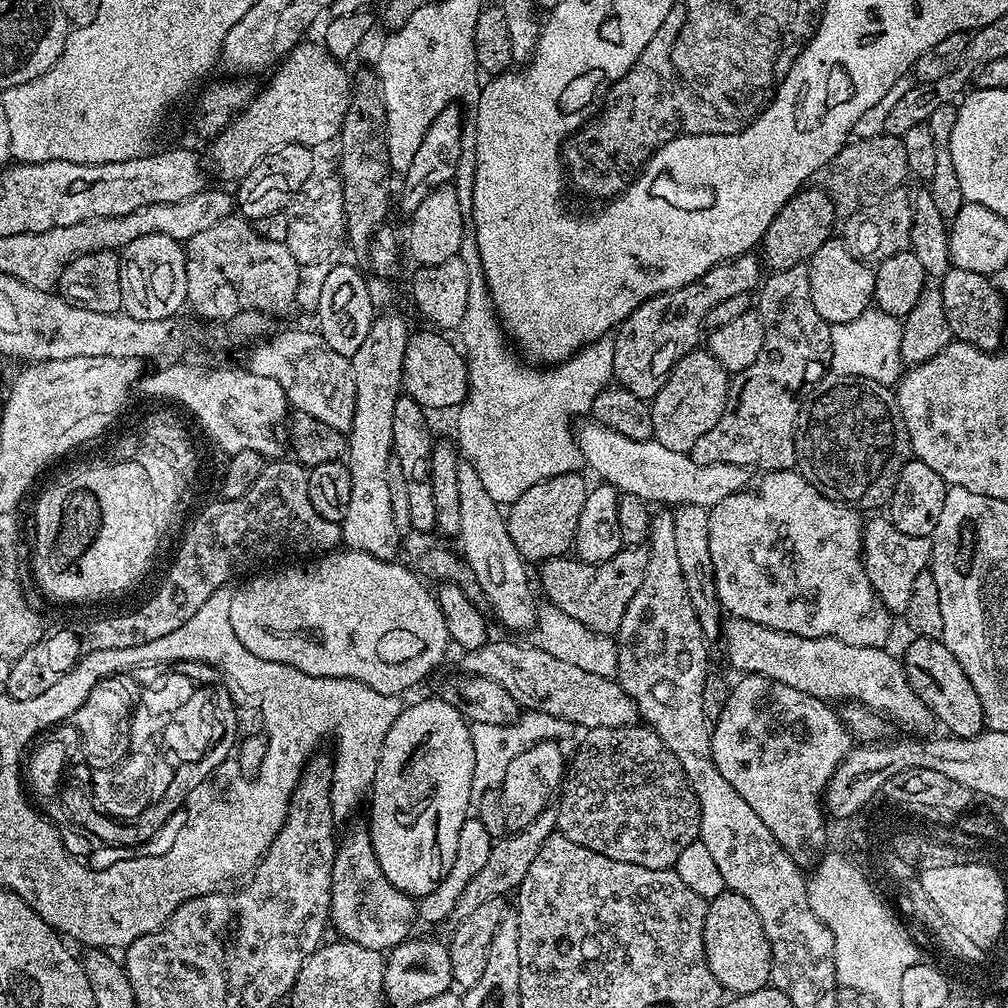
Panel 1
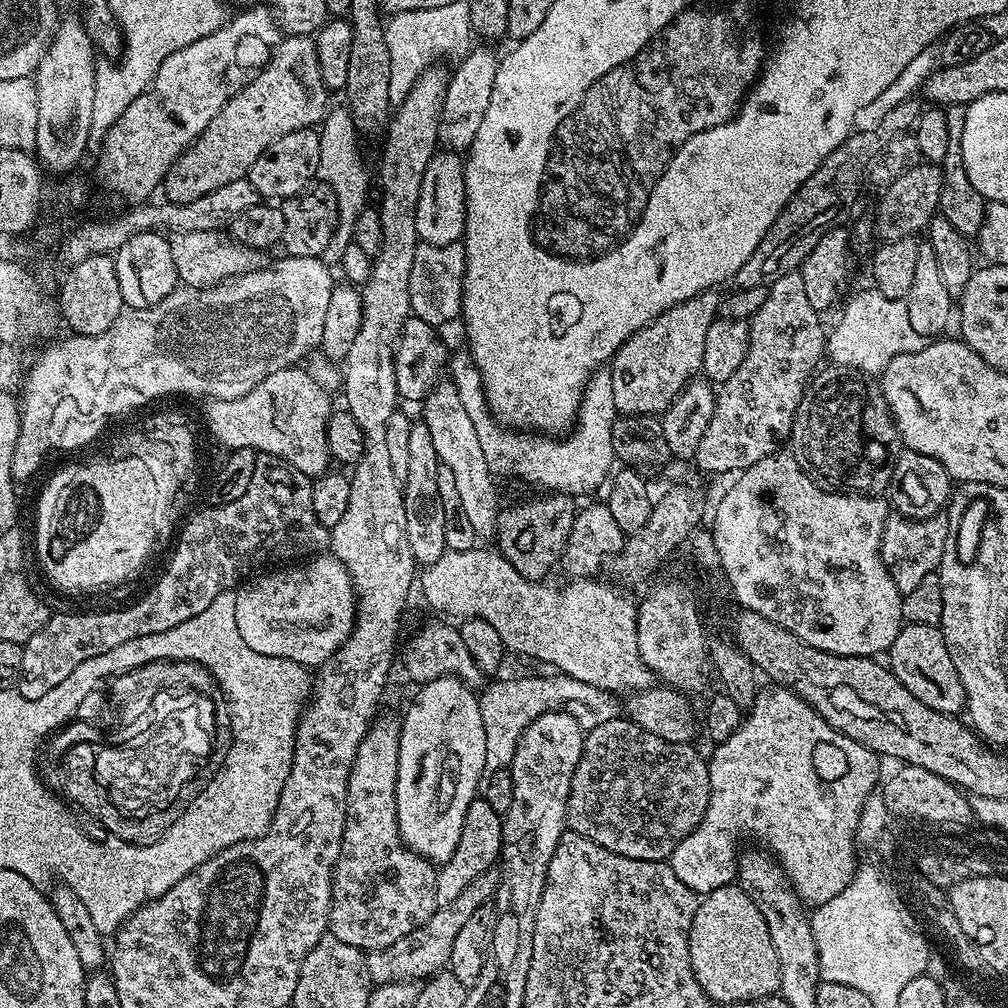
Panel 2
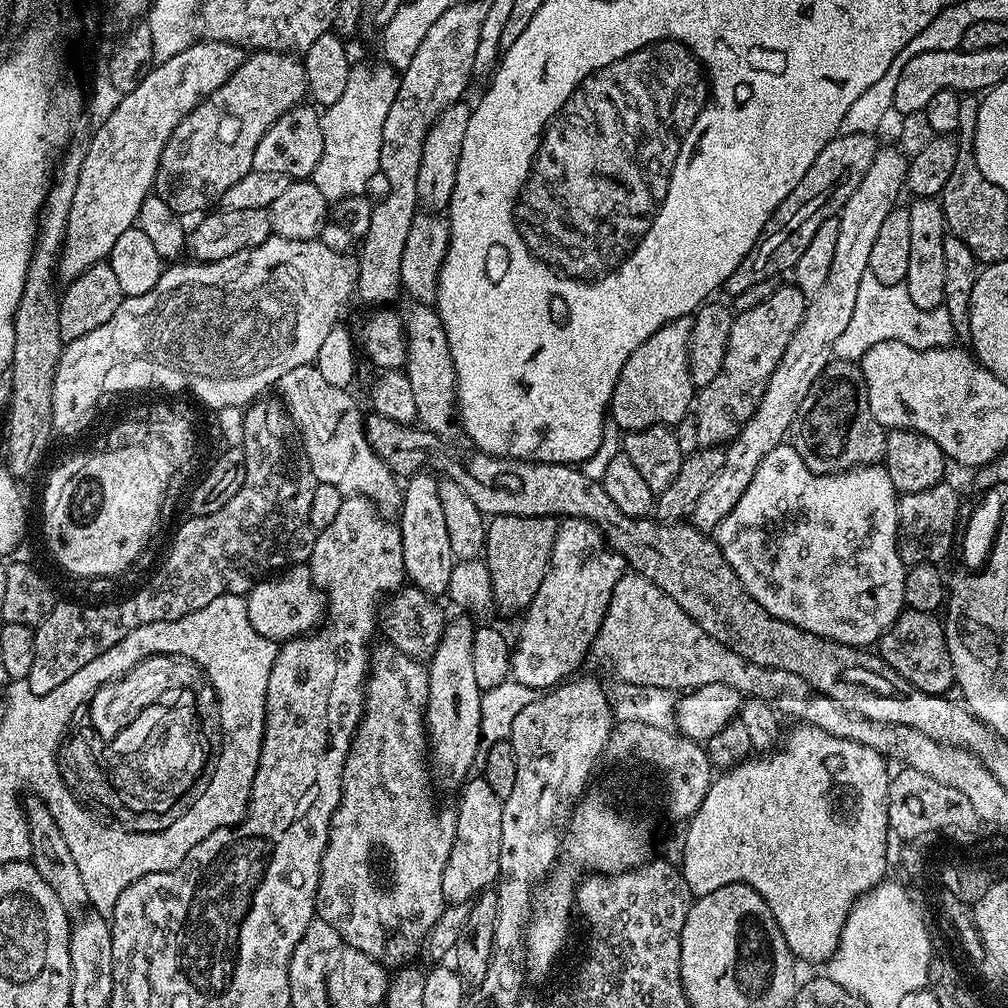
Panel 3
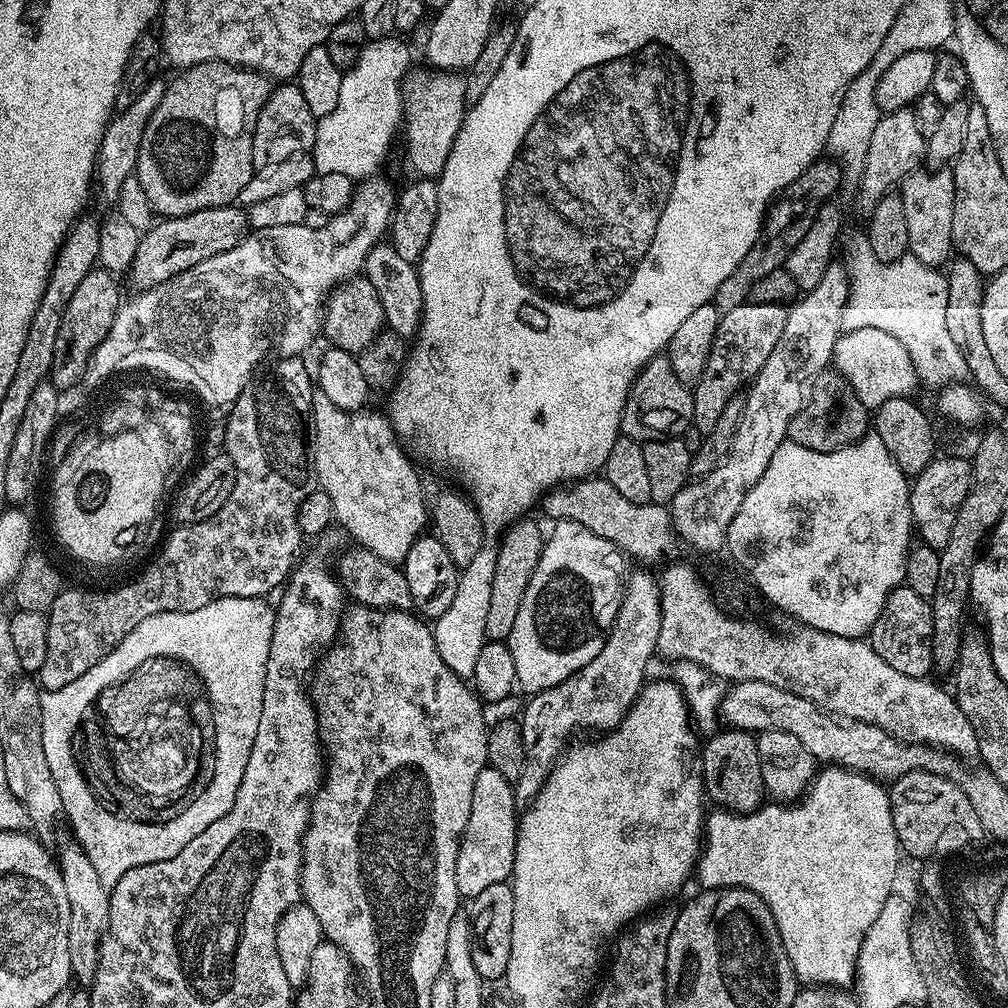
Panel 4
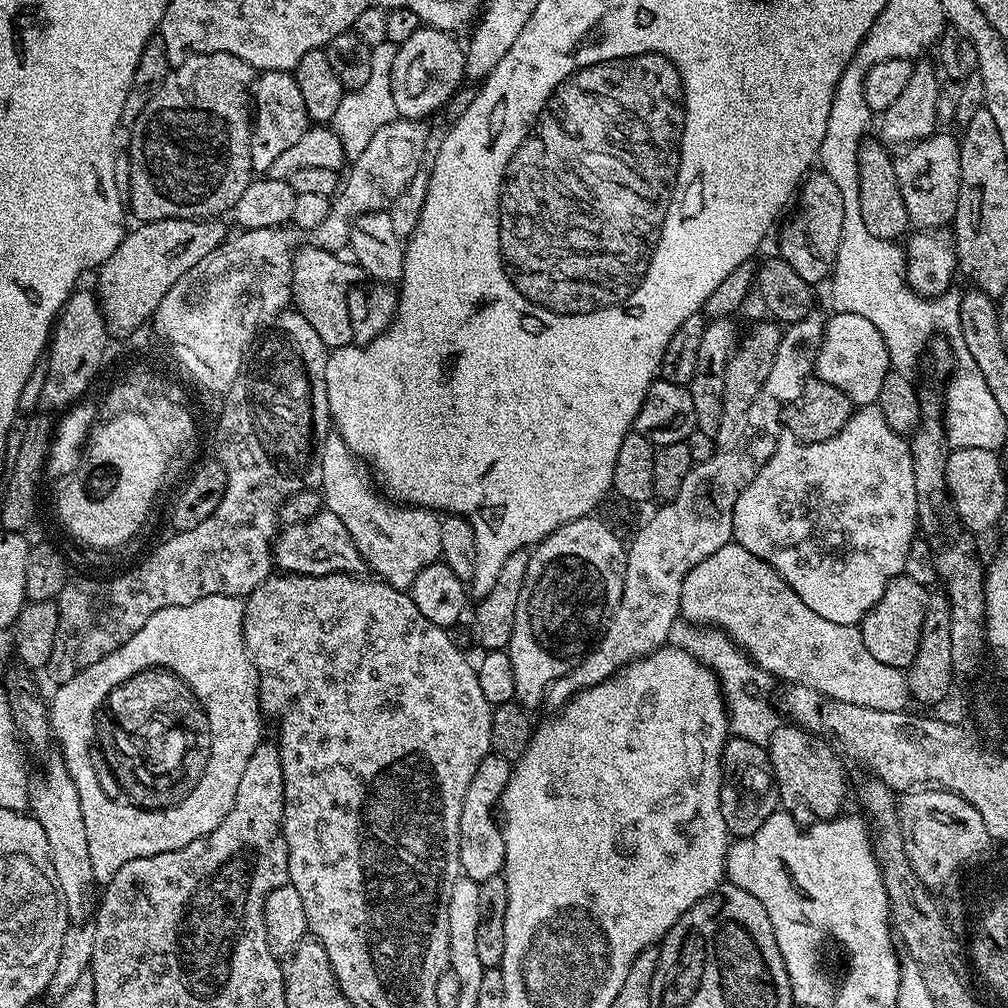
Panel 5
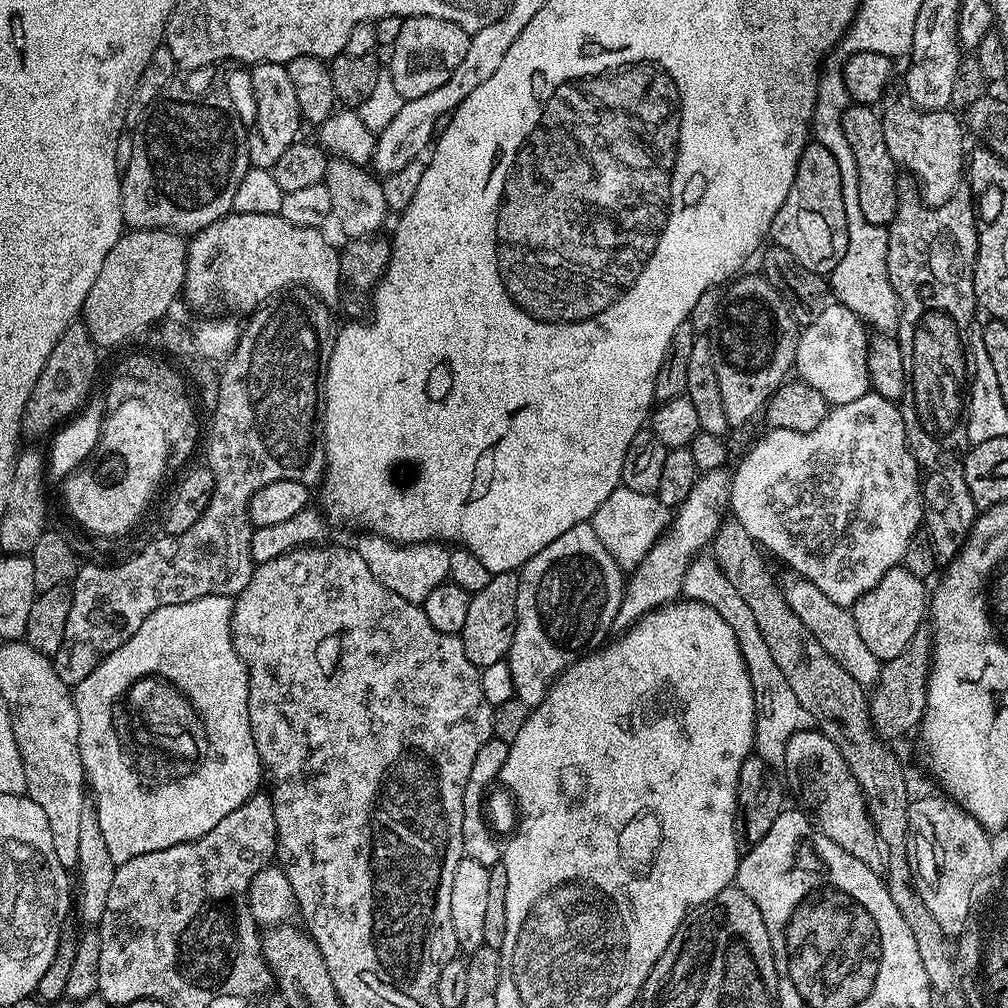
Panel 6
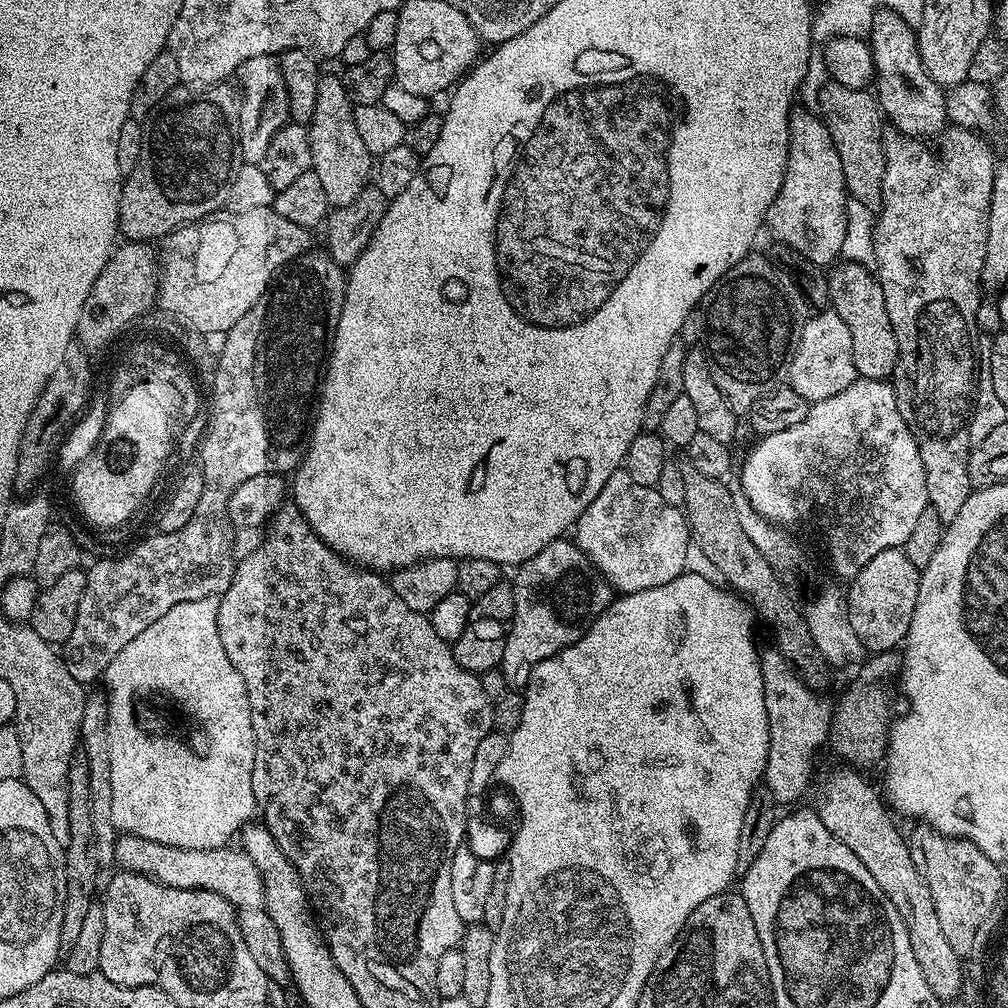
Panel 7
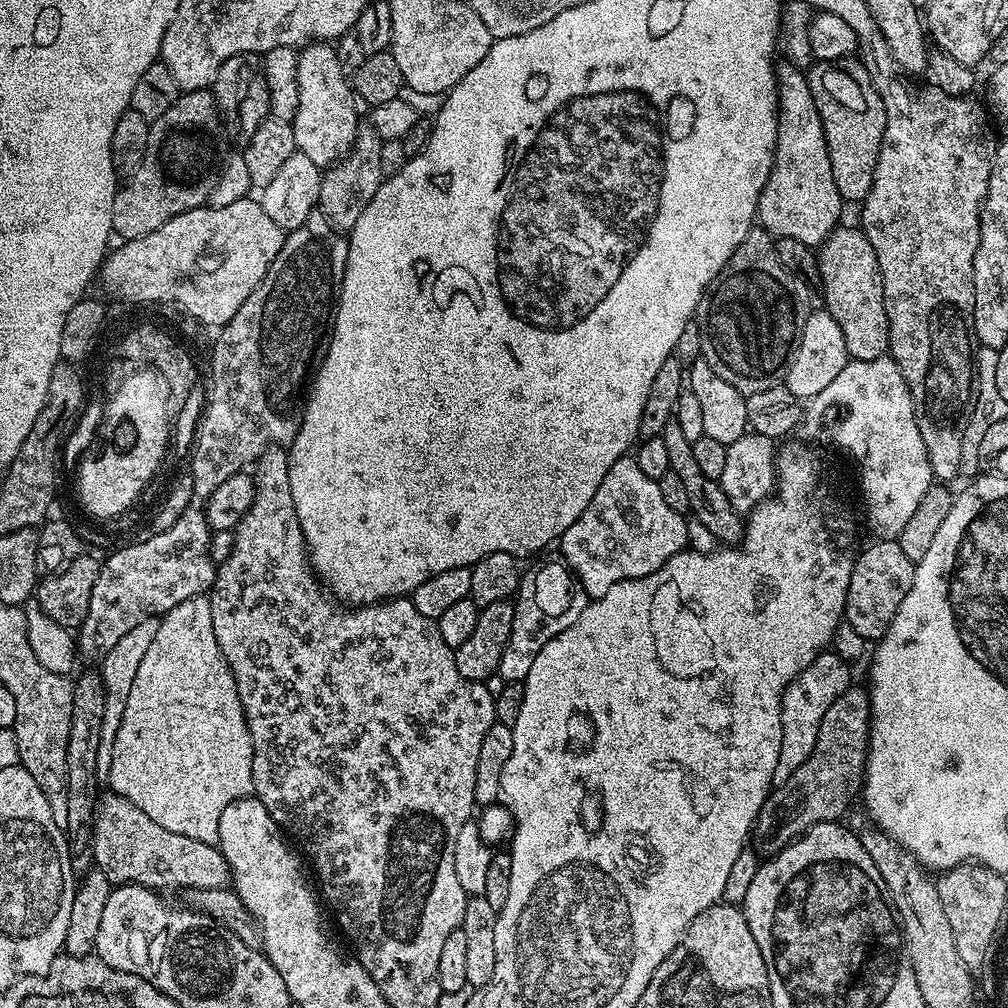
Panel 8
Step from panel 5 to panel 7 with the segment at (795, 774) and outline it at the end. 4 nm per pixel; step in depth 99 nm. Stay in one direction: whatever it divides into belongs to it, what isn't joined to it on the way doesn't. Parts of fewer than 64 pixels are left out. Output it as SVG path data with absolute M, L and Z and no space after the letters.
M841 768L832 773L825 786L822 804L817 812L820 821L851 853L855 854L866 870L874 874L874 880L890 898L910 936L915 958L922 968L926 982L941 1000L954 999L961 993L964 983L964 964L939 925L938 912L930 888L921 878L920 871L910 858L907 839L900 834L881 793L852 768Z

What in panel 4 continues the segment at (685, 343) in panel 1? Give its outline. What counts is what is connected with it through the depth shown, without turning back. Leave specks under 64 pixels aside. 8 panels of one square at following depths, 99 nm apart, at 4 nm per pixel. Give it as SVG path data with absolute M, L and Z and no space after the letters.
M661 354L646 362L644 369L636 375L622 410L620 430L623 435L639 442L680 438L693 427L693 414L692 388L678 382L678 374L674 374L667 355Z

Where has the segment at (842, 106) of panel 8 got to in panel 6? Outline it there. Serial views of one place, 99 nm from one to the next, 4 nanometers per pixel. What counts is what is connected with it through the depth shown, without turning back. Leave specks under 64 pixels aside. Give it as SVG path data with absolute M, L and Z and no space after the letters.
M852 104L844 111L842 130L846 130L846 142L854 153L854 163L858 166L858 206L862 206L862 218L881 226L892 223L900 205L901 191L896 188L898 166L890 158L884 141L884 122L881 113L866 104Z

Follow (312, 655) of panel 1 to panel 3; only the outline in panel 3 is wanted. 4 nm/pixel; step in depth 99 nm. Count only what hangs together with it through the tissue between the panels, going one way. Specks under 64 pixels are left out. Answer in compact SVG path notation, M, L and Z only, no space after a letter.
M293 564L275 574L259 580L246 597L248 617L258 634L268 640L283 642L307 636L325 619L326 600L312 580L304 564Z

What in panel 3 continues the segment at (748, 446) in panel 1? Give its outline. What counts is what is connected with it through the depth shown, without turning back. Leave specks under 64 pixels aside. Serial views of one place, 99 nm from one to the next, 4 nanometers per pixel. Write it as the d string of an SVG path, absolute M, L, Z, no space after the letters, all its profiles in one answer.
M781 283L766 302L758 302L758 306L733 315L722 370L718 370L710 386L699 389L694 396L694 419L700 448L718 448L735 440L744 423L754 414L758 402L762 402L770 376L782 354L786 354L786 346L790 338L794 338L794 330L798 330L798 322L802 322L802 314L808 305L802 290L798 290L795 283L787 283Z

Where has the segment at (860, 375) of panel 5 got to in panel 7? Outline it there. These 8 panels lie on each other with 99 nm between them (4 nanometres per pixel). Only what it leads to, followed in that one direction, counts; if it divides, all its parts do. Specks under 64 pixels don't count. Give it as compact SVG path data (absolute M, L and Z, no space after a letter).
M820 310L803 321L798 332L796 341L796 352L792 356L792 365L788 371L787 383L802 398L806 398L809 405L822 402L822 398L834 398L834 394L842 394L846 386L850 386L858 378L854 366L854 342L850 342L850 330L846 330L846 322L838 318L838 314L831 310Z

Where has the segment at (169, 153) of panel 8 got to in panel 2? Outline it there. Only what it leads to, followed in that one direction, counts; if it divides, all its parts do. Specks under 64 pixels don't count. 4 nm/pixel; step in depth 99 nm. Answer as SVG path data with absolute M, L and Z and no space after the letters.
M285 35L280 43L276 45L276 49L272 52L272 57L266 62L266 66L258 74L258 78L254 78L254 82L250 82L250 86L238 90L238 94L234 94L234 98L230 98L230 102L226 102L226 106L222 106L222 110L218 110L218 114L210 122L210 126L206 126L206 130L202 130L199 138L178 157L174 162L174 166L170 166L170 170L164 176L162 192L168 195L165 197L171 203L185 204L186 202L194 202L194 198L202 198L202 194L210 194L210 190L218 190L218 186L227 186L229 182L238 182L239 180L245 179L250 170L250 166L254 166L254 162L258 162L258 154L262 154L262 150L266 150L266 146L270 146L270 142L282 138L282 134L290 134L290 130L316 128L329 111L330 103L328 104L328 96L330 96L330 90L322 82L322 73L318 71L318 50L316 49L315 39L312 36Z

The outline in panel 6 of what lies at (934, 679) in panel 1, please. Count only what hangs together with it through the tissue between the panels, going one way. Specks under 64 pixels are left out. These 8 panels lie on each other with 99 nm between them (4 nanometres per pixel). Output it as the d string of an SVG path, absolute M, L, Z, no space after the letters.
M903 566L886 570L878 582L858 602L853 604L850 611L854 618L854 626L858 626L858 634L862 642L866 642L866 650L874 654L881 662L898 658L902 650L914 638L914 634L925 623L926 609L930 604L929 589L924 589L925 581L921 577L910 574Z

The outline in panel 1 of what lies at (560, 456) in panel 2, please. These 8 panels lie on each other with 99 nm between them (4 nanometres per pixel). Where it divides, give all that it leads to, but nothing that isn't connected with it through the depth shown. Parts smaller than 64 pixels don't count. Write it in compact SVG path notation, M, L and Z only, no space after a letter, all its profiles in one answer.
M466 238L462 242L459 258L468 271L466 314L462 314L458 329L458 344L468 367L468 396L454 412L454 440L459 455L472 464L474 470L478 470L478 478L482 478L482 486L486 486L486 494L490 494L490 498L494 498L498 505L511 506L518 498L522 498L522 494L526 494L526 490L530 490L530 486L551 476L577 471L581 467L580 445L568 427L572 424L571 416L587 417L591 413L594 398L598 398L601 390L613 383L614 339L611 335L599 336L593 344L581 348L569 360L551 366L533 366L519 355L511 356L508 353L506 333L492 310L492 300L488 296L484 272L480 269L480 255L475 239Z

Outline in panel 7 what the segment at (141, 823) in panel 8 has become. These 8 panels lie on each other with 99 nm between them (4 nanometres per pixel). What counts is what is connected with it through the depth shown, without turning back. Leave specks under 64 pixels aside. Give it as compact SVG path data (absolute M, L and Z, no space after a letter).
M127 834L121 835L116 842L115 863L125 872L137 872L143 876L157 880L159 884L174 886L175 888L193 888L194 890L206 890L226 898L237 910L258 910L264 907L264 883L262 874L254 862L243 850L232 849L232 846L222 848L211 848L210 850L190 850L189 848L179 848L178 846L166 846L165 844L155 844L149 840L143 840L137 836Z

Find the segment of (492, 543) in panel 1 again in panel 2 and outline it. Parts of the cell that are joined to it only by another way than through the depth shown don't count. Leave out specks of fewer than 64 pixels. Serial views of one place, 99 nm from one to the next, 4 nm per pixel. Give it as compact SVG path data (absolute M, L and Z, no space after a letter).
M450 382L438 383L428 391L422 407L422 423L426 430L430 430L434 454L438 454L440 464L446 466L450 474L454 474L454 486L458 489L458 498L470 526L474 526L477 537L491 537L496 530L496 519L502 501L496 493L497 481L494 479L492 467L486 462L486 454L482 454L482 442L478 442L478 432L474 430L474 424L470 422L470 416L462 406L462 398L458 398L458 390Z

